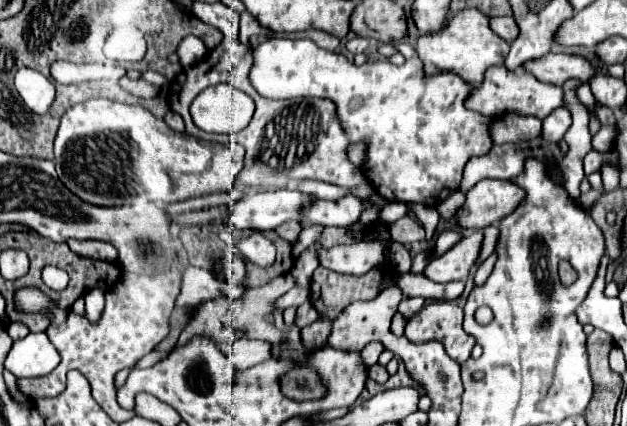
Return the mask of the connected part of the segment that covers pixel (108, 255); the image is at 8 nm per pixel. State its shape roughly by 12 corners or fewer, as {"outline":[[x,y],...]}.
{"outline":[[67,239],[81,257],[117,261],[117,249],[107,241]]}

